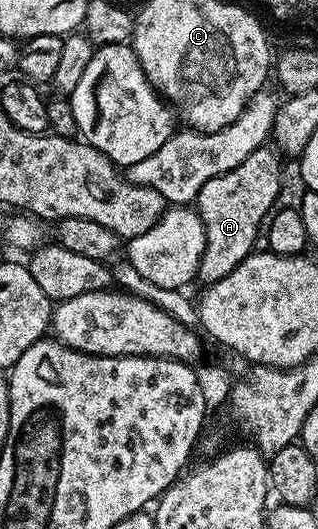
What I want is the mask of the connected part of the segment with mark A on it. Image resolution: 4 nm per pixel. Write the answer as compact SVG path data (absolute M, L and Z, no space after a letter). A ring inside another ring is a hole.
M264 145L249 153L237 169L229 169L229 173L221 173L201 185L201 193L193 203L205 229L204 255L197 274L200 280L204 279L204 284L221 281L221 277L233 273L233 269L237 269L237 265L256 250L255 238L261 235L259 222L263 218L264 222L272 214L281 189L284 164L279 163L279 159L278 150Z

